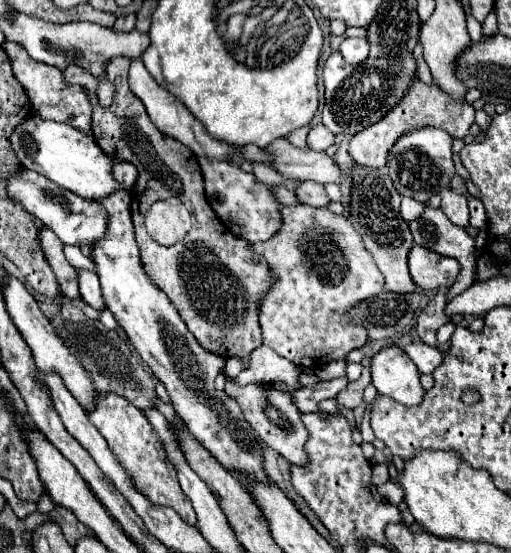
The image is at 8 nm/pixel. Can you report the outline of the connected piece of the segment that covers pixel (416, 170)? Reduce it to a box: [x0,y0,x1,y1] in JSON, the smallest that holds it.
[387,126,455,202]

